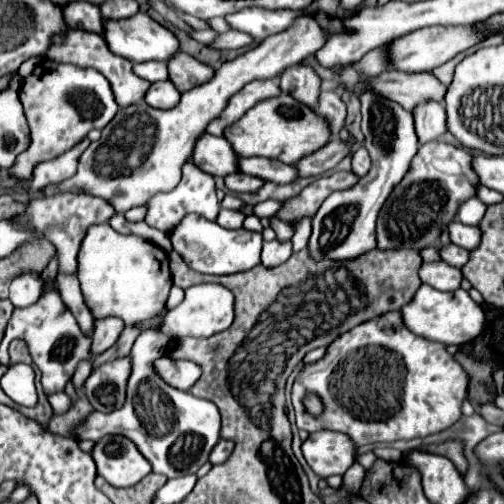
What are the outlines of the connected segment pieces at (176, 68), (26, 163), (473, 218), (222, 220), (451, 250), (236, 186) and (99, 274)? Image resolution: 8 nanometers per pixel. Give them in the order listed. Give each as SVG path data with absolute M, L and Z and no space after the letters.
M185 52L175 54L175 58L171 58L167 66L169 66L169 80L177 86L179 92L187 92L199 84L205 84L215 74L211 66L195 60Z
M41 60L33 74L23 80L19 90L19 100L25 106L25 116L31 128L31 144L29 148L17 156L15 168L9 174L19 178L31 178L31 172L37 162L51 160L59 156L63 150L69 150L79 140L87 136L89 130L105 128L107 122L119 110L119 104L113 96L111 84L99 72L89 68L75 68L73 64L59 64L53 60Z
M471 198L463 204L463 208L459 210L459 216L457 220L463 222L463 224L469 224L469 226L479 226L479 222L483 220L487 212L487 206L479 200L479 198Z
M221 208L219 216L217 216L217 224L223 226L223 228L243 228L243 220L245 220L245 214L243 212L235 212L235 210L225 210Z
M437 244L437 248L439 248L439 252L441 252L441 258L443 258L447 264L455 266L455 268L463 268L463 266L469 262L469 250L461 248L461 246L449 244L449 246L443 248L441 244Z
M235 174L235 176L227 176L225 178L225 186L231 190L231 192L255 192L263 186L265 182L255 178L255 176L247 176L247 174Z
M95 224L89 228L81 250L79 250L79 282L81 292L85 296L85 304L89 306L93 316L119 316L125 326L133 326L135 322L149 320L161 312L165 312L165 302L171 290L171 274L167 254L149 242L143 242L141 236L125 236L111 228L111 224Z

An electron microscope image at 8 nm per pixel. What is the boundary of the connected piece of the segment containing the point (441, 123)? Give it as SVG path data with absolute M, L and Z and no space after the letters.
M421 104L413 110L415 116L415 130L419 136L419 144L435 142L447 132L447 114L445 106L441 104Z

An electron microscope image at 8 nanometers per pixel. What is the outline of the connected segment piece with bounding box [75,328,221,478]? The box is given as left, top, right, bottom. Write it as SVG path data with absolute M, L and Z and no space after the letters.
M157 328L155 330L143 330L139 334L139 338L135 340L130 352L133 372L131 372L131 380L129 380L129 386L127 386L125 406L121 410L106 414L97 411L92 412L89 418L83 421L83 424L75 428L75 439L97 441L104 436L125 436L125 438L133 440L137 444L137 448L143 452L143 456L151 462L153 472L165 474L167 478L177 478L177 476L185 476L185 474L195 474L207 462L211 450L221 440L221 414L219 414L219 408L211 400L197 398L191 392L177 390L173 386L169 386L153 370L155 368L153 360L163 356L167 352L167 346L169 346L169 338L163 336L163 332L157 330Z

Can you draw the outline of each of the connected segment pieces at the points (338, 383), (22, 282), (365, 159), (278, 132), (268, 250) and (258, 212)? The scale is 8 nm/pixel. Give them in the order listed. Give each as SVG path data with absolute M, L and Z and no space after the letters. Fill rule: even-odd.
M393 310L341 334L335 342L327 346L327 352L321 360L313 364L305 364L295 378L291 400L293 400L299 430L315 432L319 428L329 428L329 430L345 432L351 436L351 440L357 442L357 446L365 446L365 444L379 444L379 442L423 438L453 426L461 418L461 406L467 394L469 394L469 374L447 352L447 346L413 334L405 326L403 314L399 310ZM307 392L315 392L323 398L325 412L321 420L315 420L311 414L305 412L303 396Z
M25 274L11 282L9 286L9 300L15 308L33 306L43 292L43 280L39 274Z
M359 148L359 150L353 154L353 172L355 172L357 176L365 176L369 170L371 170L369 152L367 152L365 148Z
M281 94L275 100L263 100L259 106L251 108L237 124L227 128L225 138L231 142L239 156L263 156L271 160L281 160L285 164L297 164L301 158L323 148L331 138L329 120L317 114L307 104L295 100L293 96Z
M265 242L263 252L261 252L261 264L263 266L279 266L291 256L291 242Z
M265 200L265 202L253 206L253 214L259 218L271 218L279 210L279 204L281 202L277 202L277 200Z

